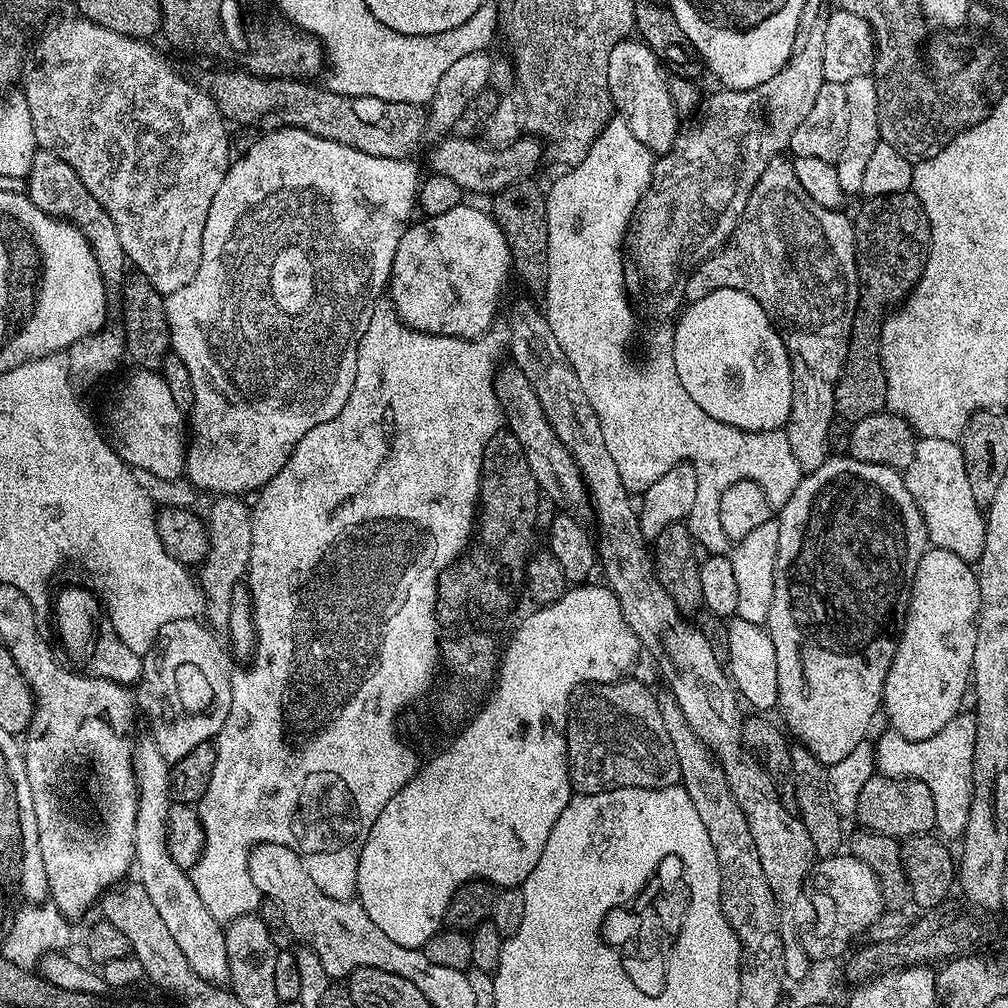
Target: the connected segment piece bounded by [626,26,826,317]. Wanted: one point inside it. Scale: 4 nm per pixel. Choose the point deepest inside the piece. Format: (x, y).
(699, 189)

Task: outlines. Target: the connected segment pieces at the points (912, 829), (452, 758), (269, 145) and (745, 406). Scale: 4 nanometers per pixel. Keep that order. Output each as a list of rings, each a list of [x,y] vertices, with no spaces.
[[[879,774],[873,775],[862,787],[854,816],[856,820],[860,819],[861,829],[897,838],[922,836],[936,828],[934,798],[920,780],[899,780]]]
[[[585,582],[579,586],[569,587],[562,598],[558,598],[558,602],[553,604],[546,604],[537,607],[536,612],[530,611],[523,617],[519,633],[509,639],[508,649],[505,654],[505,662],[500,666],[500,680],[494,685],[494,691],[487,698],[487,704],[484,709],[477,712],[477,714],[464,726],[460,731],[457,731],[452,736],[450,743],[447,746],[441,747],[427,761],[424,767],[413,776],[410,782],[406,782],[406,786],[402,786],[402,790],[396,792],[394,798],[390,798],[390,802],[386,802],[386,806],[382,806],[382,814],[378,814],[378,822],[374,822],[374,826],[370,826],[370,834],[366,838],[366,846],[362,846],[362,854],[358,858],[358,882],[356,883],[356,896],[358,903],[360,903],[366,910],[366,914],[370,918],[370,922],[374,922],[374,926],[378,926],[378,930],[382,930],[382,934],[386,934],[386,938],[390,938],[390,942],[398,942],[398,946],[406,946],[407,948],[423,949],[424,943],[438,931],[441,931],[442,925],[445,923],[448,907],[450,906],[450,898],[455,892],[463,886],[469,884],[472,880],[486,880],[489,884],[495,886],[497,889],[503,890],[505,888],[520,888],[526,882],[526,878],[530,878],[530,870],[534,870],[534,866],[538,866],[538,858],[542,858],[542,850],[546,850],[546,838],[550,838],[550,830],[554,830],[554,822],[558,822],[558,814],[562,814],[562,810],[566,810],[566,806],[572,800],[574,789],[572,787],[572,777],[568,774],[568,743],[566,742],[566,726],[568,725],[568,699],[570,694],[575,690],[579,684],[613,684],[615,680],[625,679],[629,675],[628,672],[636,664],[636,659],[642,656],[642,649],[638,638],[634,634],[634,630],[630,630],[630,626],[626,622],[626,618],[622,614],[622,606],[618,606],[618,598],[614,593],[600,582]]]
[[[277,128],[265,131],[263,134],[265,136],[258,137],[237,160],[235,157],[229,163],[226,178],[222,178],[222,186],[218,186],[218,194],[214,194],[214,202],[210,202],[210,214],[206,214],[206,230],[202,230],[202,262],[198,262],[198,274],[194,274],[194,278],[190,278],[190,282],[186,282],[186,286],[182,286],[182,290],[167,293],[164,301],[166,322],[170,330],[171,351],[178,358],[182,358],[186,370],[190,370],[190,382],[194,386],[194,406],[190,413],[190,439],[186,444],[184,458],[186,477],[201,493],[212,492],[211,494],[216,496],[243,497],[244,492],[259,493],[261,488],[268,485],[270,478],[274,478],[274,474],[278,474],[278,470],[282,470],[282,466],[286,466],[286,462],[298,446],[298,442],[302,442],[302,438],[306,438],[306,434],[310,434],[314,430],[314,426],[322,426],[322,422],[330,422],[330,418],[334,418],[340,413],[342,406],[346,406],[346,398],[350,398],[350,390],[354,390],[354,374],[358,370],[358,342],[362,342],[362,334],[366,334],[366,326],[370,326],[370,314],[374,314],[376,301],[381,299],[388,279],[392,276],[394,254],[398,250],[398,242],[402,242],[402,234],[409,228],[410,221],[413,219],[412,208],[414,212],[417,207],[416,194],[422,179],[422,171],[420,172],[419,166],[415,164],[417,161],[412,158],[399,160],[398,158],[378,158],[374,154],[362,154],[362,150],[342,146],[342,142],[318,138],[304,128]]]
[[[729,288],[714,290],[706,294],[706,298],[691,301],[679,313],[676,322],[672,332],[672,353],[678,378],[686,394],[690,394],[710,418],[744,432],[774,432],[787,425],[794,402],[792,363],[771,318],[750,294]]]

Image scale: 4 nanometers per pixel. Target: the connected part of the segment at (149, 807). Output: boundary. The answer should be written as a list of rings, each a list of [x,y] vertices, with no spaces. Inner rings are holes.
[[[145,738],[136,748],[136,756],[131,757],[130,768],[136,771],[136,792],[140,797],[134,800],[134,815],[136,818],[136,857],[134,865],[138,882],[150,894],[150,902],[154,902],[158,914],[162,914],[162,922],[166,922],[166,930],[194,972],[204,980],[215,985],[227,985],[228,959],[226,958],[225,929],[221,921],[210,914],[208,907],[198,898],[198,890],[194,890],[192,877],[185,869],[174,862],[168,853],[168,810],[170,807],[170,789],[168,777],[170,764],[159,753],[158,746],[151,738]]]

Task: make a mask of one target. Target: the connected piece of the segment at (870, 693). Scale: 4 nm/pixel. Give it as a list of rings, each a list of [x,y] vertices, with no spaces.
[[[833,455],[822,466],[811,469],[801,479],[800,485],[790,494],[786,506],[780,512],[778,526],[778,550],[776,551],[776,569],[774,570],[774,602],[770,602],[767,630],[774,642],[774,654],[778,658],[778,686],[780,698],[778,712],[784,715],[788,723],[787,731],[797,736],[799,743],[809,748],[818,759],[829,766],[838,763],[850,754],[859,743],[869,739],[872,719],[881,711],[884,702],[884,683],[886,674],[894,662],[896,642],[900,629],[904,627],[904,617],[908,615],[908,604],[912,601],[912,583],[918,570],[922,554],[928,551],[928,535],[922,514],[904,484],[903,475],[897,469],[878,466],[870,462],[858,462],[850,455]]]

